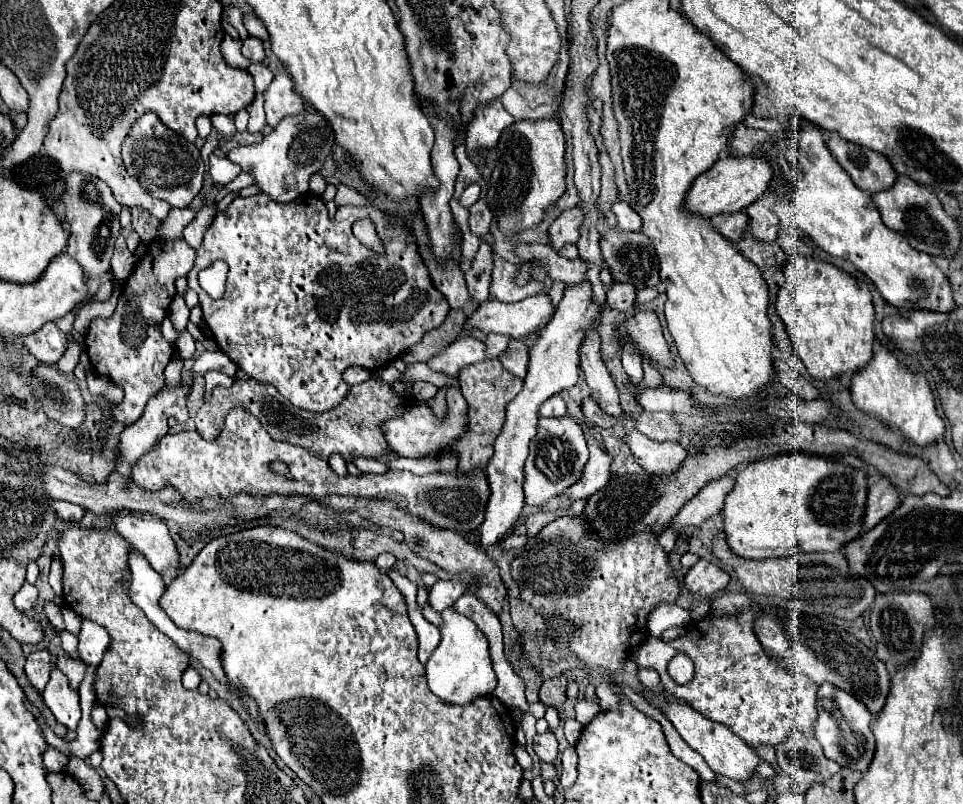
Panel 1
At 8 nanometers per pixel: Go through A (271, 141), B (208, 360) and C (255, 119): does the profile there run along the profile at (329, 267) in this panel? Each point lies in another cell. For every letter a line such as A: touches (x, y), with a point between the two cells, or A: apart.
A: touches (284, 201)
B: touches (229, 357)
C: apart

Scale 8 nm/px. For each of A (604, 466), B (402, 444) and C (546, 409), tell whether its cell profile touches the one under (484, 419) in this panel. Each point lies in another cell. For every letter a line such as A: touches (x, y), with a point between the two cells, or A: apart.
A: apart
B: touches (467, 415)
C: apart

